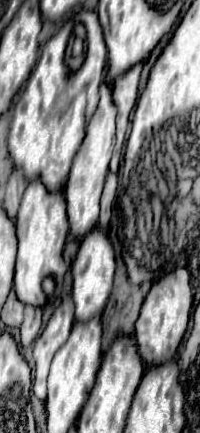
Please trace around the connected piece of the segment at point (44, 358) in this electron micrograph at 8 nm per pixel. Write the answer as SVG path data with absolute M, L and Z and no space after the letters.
M65 296L61 304L51 314L45 330L41 336L33 342L33 360L35 360L35 378L33 378L33 394L39 400L45 400L47 396L47 372L53 354L65 344L69 330L73 326L73 300Z

